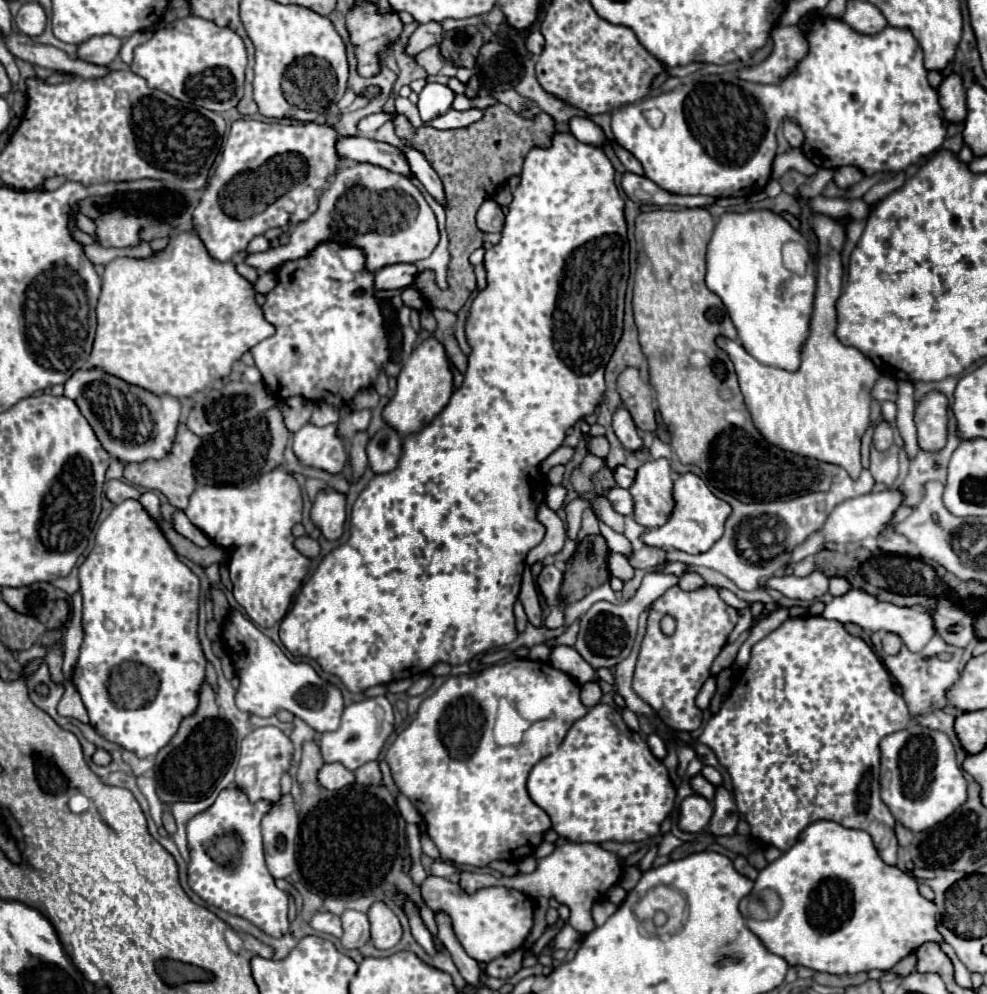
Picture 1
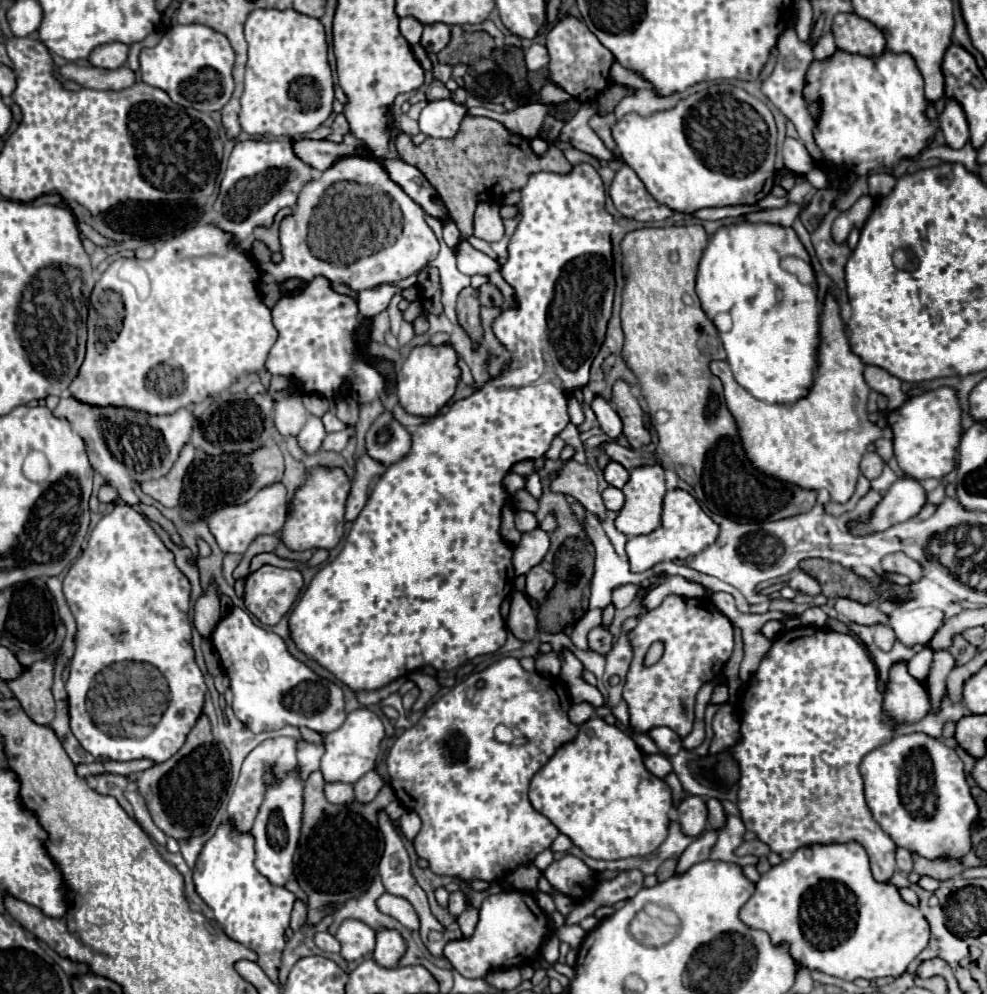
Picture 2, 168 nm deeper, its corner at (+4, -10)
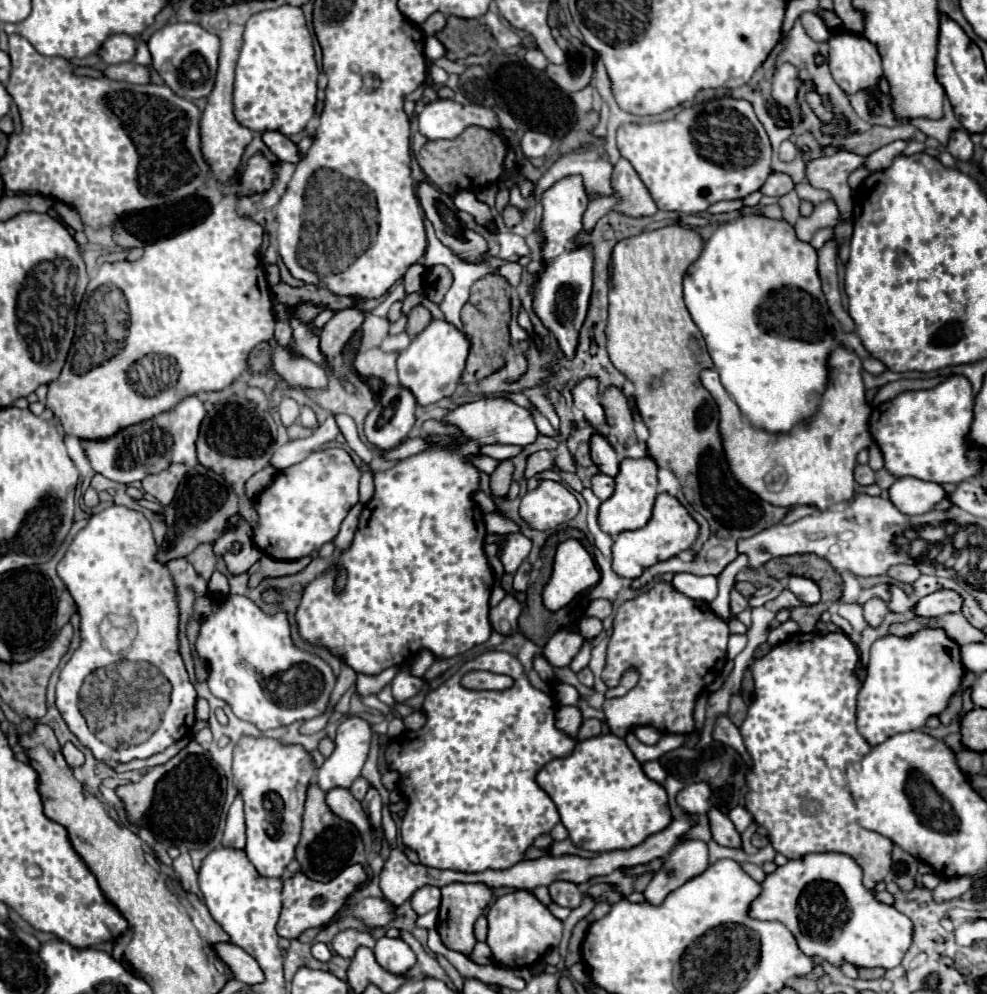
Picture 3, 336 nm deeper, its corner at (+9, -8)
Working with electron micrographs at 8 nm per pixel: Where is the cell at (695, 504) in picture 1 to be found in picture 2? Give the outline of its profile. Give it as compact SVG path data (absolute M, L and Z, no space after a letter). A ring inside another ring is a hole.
M683 489L667 491L665 501L663 501L661 525L649 535L631 537L627 541L627 555L629 555L631 571L647 571L661 561L693 557L693 555L701 553L701 549L713 545L713 541L717 539L717 533L719 533L719 525L699 507L699 503L695 501L693 495L689 495Z

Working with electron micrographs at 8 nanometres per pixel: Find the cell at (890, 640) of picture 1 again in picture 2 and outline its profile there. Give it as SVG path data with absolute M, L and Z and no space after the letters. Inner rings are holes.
M877 625L875 627L875 645L881 649L881 651L889 651L895 643L895 633L889 625Z

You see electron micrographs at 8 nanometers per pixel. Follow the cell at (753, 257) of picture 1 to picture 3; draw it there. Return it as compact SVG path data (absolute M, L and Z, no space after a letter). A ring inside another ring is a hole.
M740 215L732 221L722 223L714 235L706 241L704 251L700 257L688 267L684 273L684 303L692 315L692 321L700 329L706 349L714 361L714 369L720 375L720 381L724 383L724 389L732 395L736 405L740 407L742 415L758 429L764 429L768 433L786 433L790 431L796 423L810 419L816 413L816 407L820 405L820 395L824 393L824 387L828 385L828 357L836 349L836 339L834 339L834 327L832 327L832 315L822 291L822 281L818 275L818 257L816 249L810 243L804 243L796 237L794 227L788 221L776 221L768 219L764 215Z

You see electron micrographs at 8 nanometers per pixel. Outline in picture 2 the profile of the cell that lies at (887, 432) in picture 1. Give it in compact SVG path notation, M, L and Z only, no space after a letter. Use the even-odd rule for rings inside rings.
M871 451L871 453L865 453L863 455L863 461L861 461L861 473L867 477L867 479L875 479L881 475L885 467L885 461L879 457L879 453Z

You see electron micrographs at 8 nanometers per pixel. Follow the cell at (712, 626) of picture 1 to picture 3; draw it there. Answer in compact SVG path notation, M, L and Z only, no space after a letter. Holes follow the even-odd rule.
M658 581L646 593L622 603L612 623L602 681L608 687L616 687L628 669L636 669L640 679L624 697L604 701L610 731L626 737L632 727L650 725L660 733L692 733L694 703L706 683L714 681L722 671L726 645L728 625L712 613L708 603L702 609L698 601L676 591L672 583Z

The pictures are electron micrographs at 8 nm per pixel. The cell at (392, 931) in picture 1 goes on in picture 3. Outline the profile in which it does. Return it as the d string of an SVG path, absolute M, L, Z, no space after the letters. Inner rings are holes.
M390 937L378 939L374 955L376 961L394 975L406 975L416 963L414 951L402 939L390 939Z

